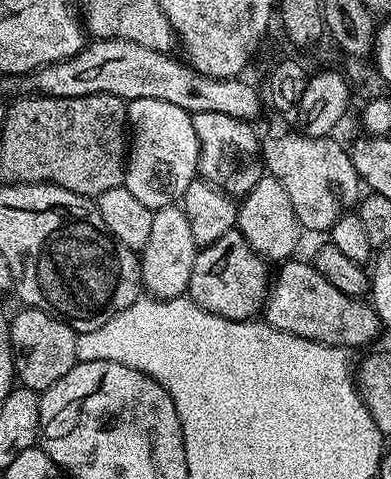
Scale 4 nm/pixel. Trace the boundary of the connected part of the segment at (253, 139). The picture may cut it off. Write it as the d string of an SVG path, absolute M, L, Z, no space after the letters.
M201 112L193 117L193 128L200 141L198 177L232 196L249 193L260 178L265 166L260 157L260 135L250 121L227 116L225 112Z

